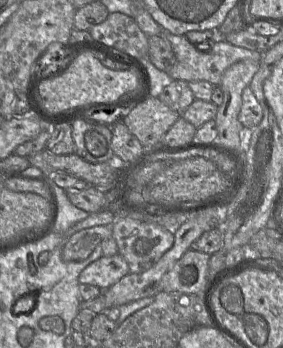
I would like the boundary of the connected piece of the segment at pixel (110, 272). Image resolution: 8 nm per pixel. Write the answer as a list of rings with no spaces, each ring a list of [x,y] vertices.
[[[116,254],[111,257],[102,256],[89,264],[79,274],[81,284],[89,284],[106,290],[129,274],[128,264],[125,259]]]

